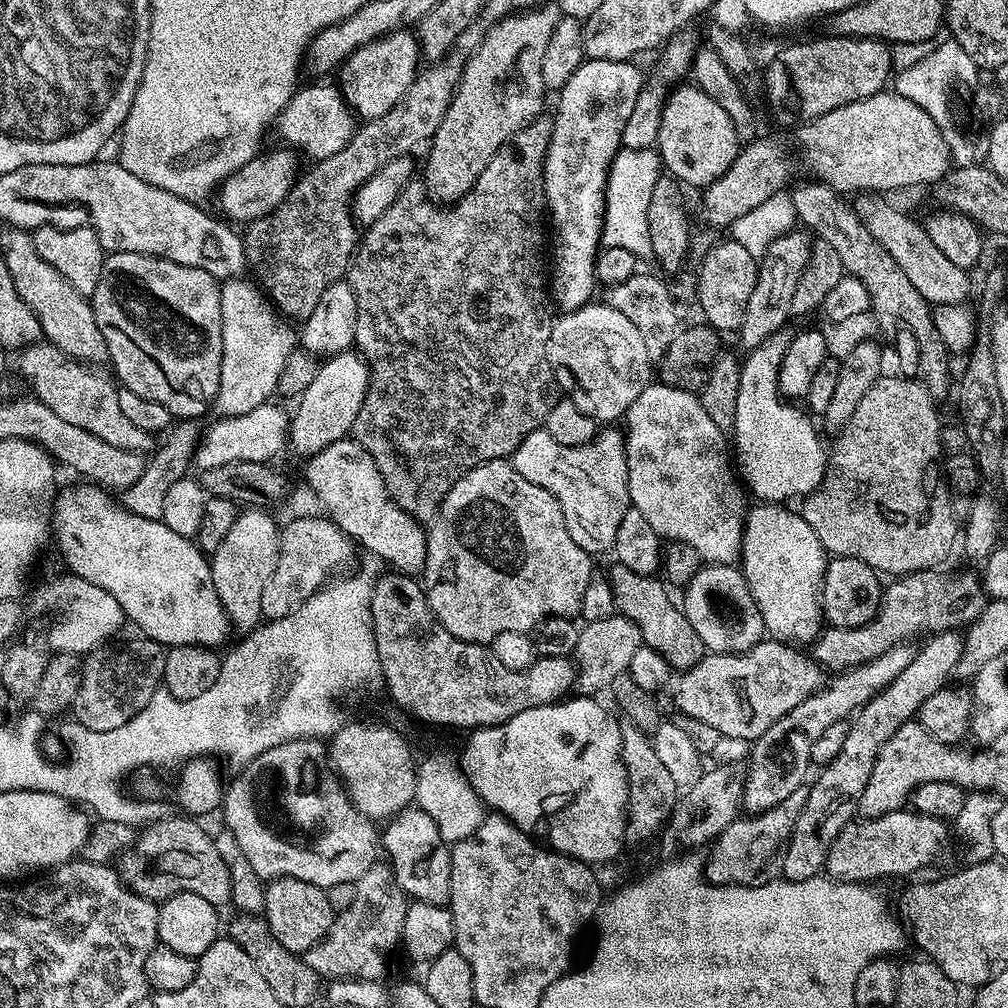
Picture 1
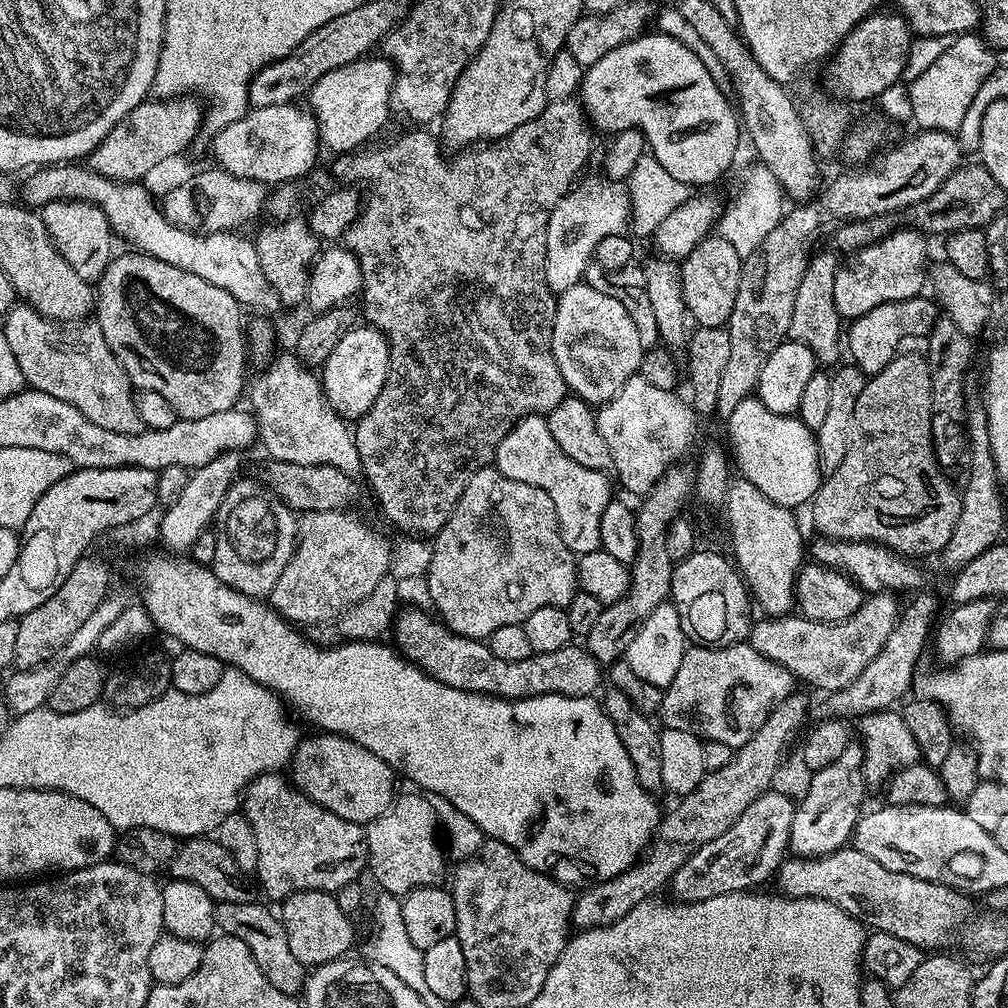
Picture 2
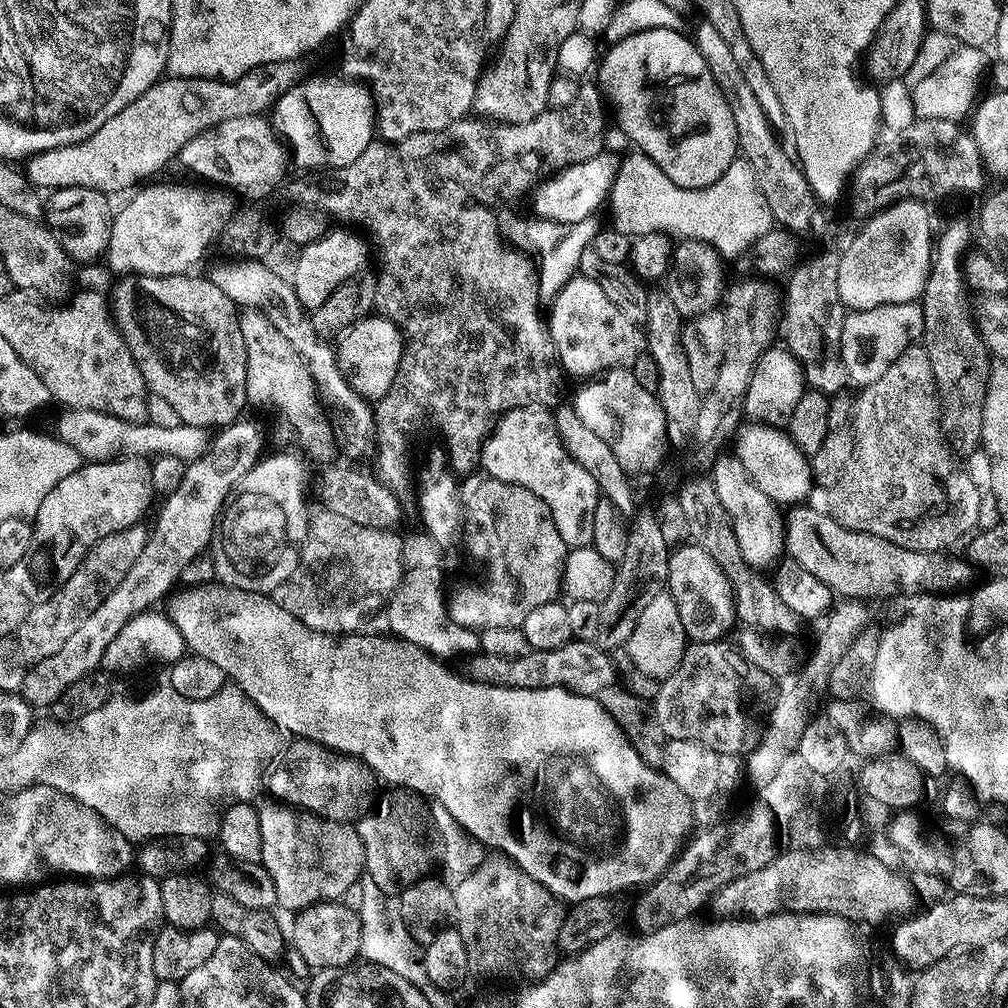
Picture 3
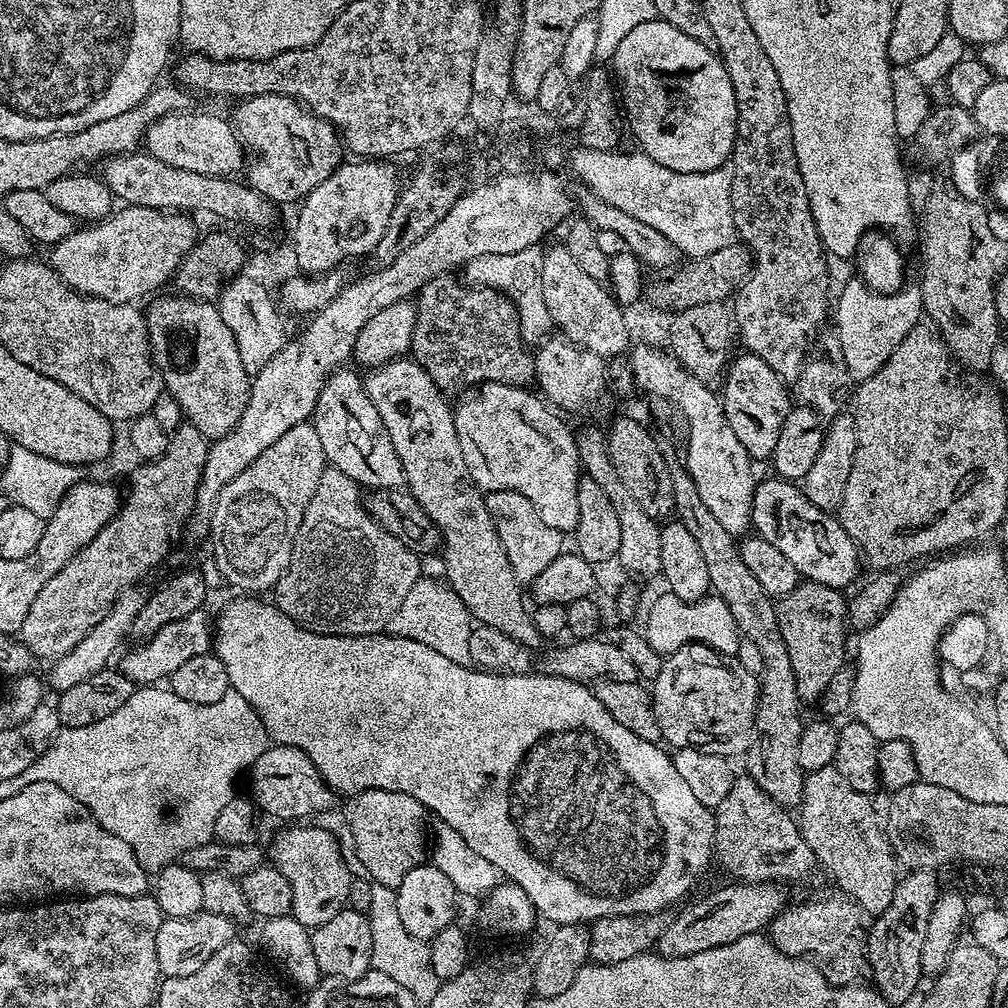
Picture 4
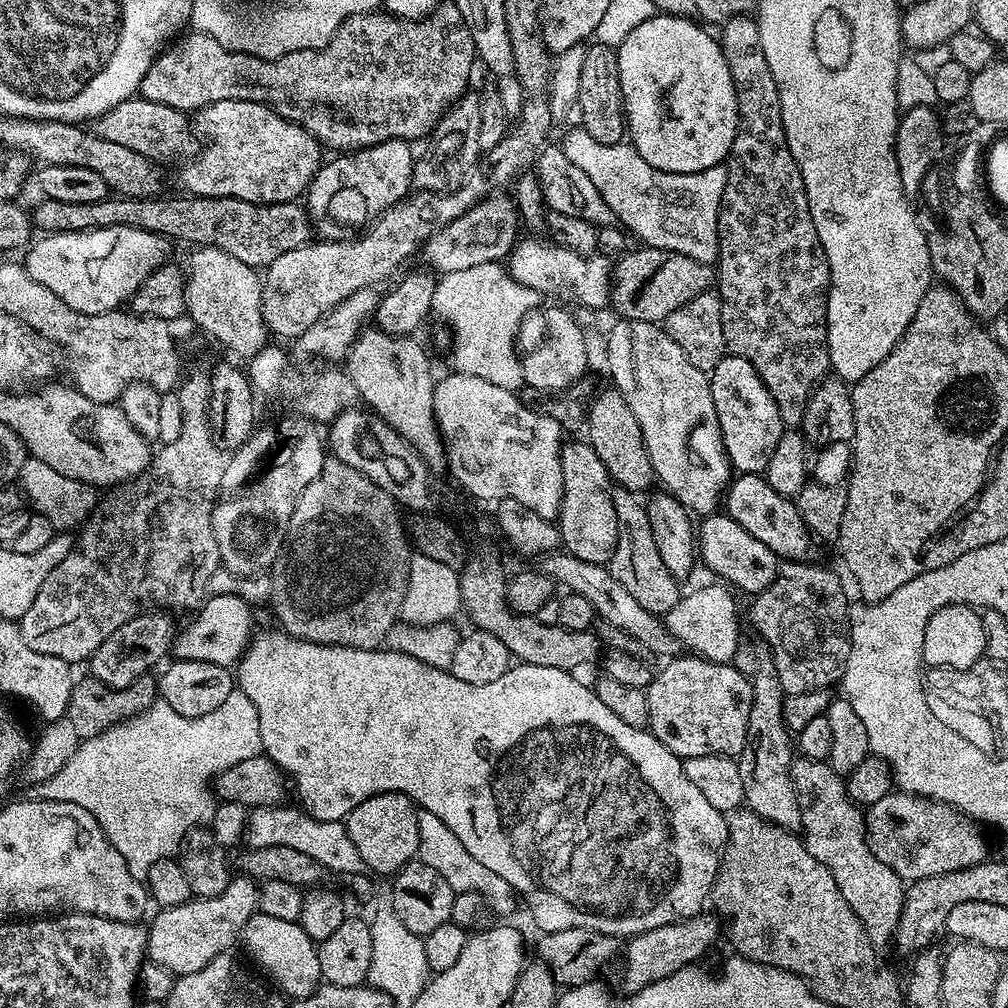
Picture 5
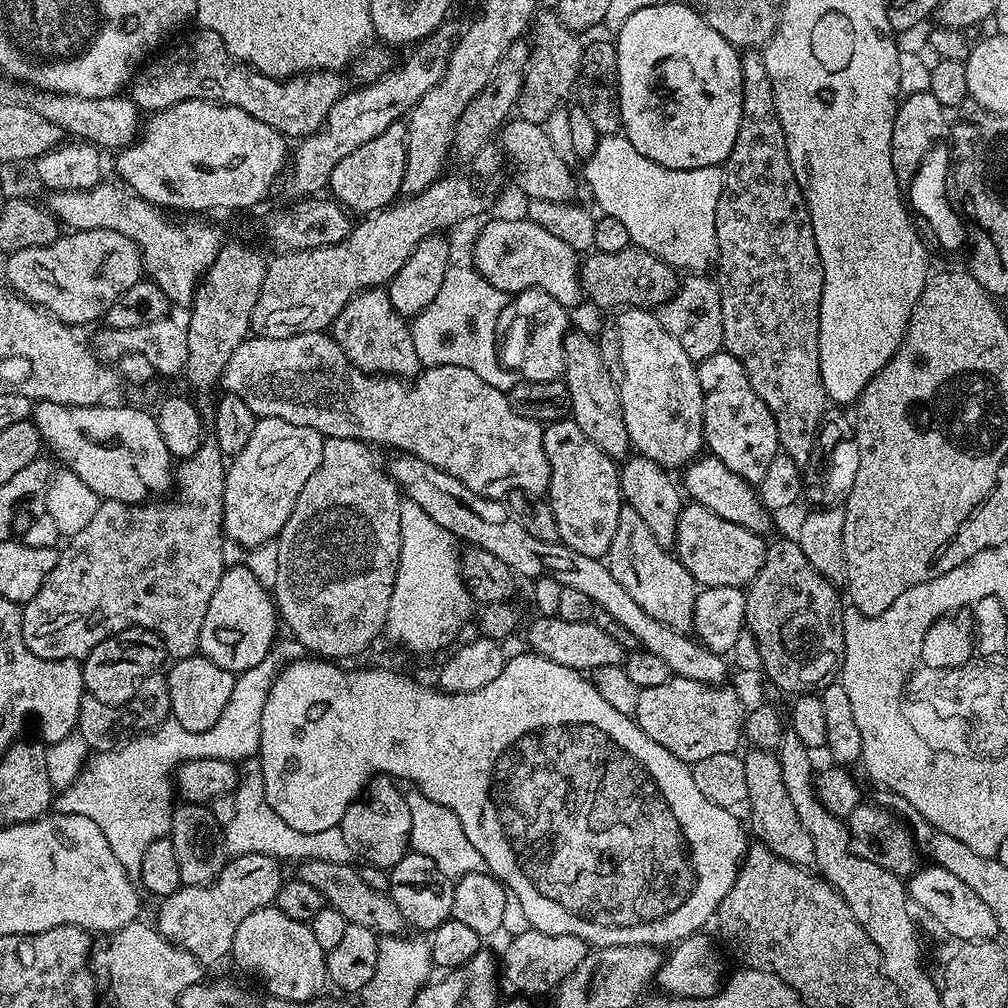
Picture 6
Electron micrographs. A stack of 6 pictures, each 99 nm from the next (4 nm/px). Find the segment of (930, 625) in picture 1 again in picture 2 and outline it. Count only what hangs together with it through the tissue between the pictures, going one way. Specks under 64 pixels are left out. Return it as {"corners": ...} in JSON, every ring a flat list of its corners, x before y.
{"corners":[[885,590,873,592,861,604,859,610,848,620,842,620,838,624,818,624,814,620,807,620,799,614,786,616,774,616,771,618,760,618,752,625,750,643,754,651,778,662,786,671,791,672,797,681,805,680,816,688,821,688,824,694,831,694,850,686,870,662,882,650,890,630,896,625,898,619,898,607,896,608,897,597]]}

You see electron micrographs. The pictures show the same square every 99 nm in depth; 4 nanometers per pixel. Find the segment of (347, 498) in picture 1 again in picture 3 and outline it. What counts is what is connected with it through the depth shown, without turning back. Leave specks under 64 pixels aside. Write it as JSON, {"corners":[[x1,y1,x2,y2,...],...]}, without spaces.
{"corners":[[245,307,239,317,242,342,246,346,246,390,249,397,256,399,257,396,262,403,273,404,277,408,276,416,280,419,281,434,293,436,309,457,330,455,332,448,334,452,334,429,329,417,322,411,320,398,316,394,316,383,312,380,310,370,304,365,304,359,294,350,294,346,290,346,286,334,282,334,282,330,278,330,278,326,274,326,272,319,265,316,261,309]]}

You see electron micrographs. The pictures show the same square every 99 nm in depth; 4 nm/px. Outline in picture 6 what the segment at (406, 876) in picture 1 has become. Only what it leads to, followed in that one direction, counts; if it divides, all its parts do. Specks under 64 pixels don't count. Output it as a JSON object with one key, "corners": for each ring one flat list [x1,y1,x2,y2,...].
{"corners":[[373,776,366,791,354,801,341,818,339,827,350,842,353,853,365,865,391,870,410,851,410,806,407,795,399,792,397,781,390,776]]}

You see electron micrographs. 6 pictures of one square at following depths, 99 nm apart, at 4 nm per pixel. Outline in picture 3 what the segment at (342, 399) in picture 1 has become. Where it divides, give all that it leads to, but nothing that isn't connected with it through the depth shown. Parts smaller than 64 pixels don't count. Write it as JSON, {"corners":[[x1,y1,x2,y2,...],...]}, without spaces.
{"corners":[[365,314,355,324,348,325,339,340,340,345,337,343,334,348,336,361,352,383,354,391,369,402,381,400,398,374,404,353,404,336,400,327,386,316]]}

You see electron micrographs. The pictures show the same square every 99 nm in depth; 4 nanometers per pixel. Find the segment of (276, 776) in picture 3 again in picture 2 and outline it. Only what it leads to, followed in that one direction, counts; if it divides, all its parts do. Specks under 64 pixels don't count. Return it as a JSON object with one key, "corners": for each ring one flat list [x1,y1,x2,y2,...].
{"corners":[[312,735,316,736,310,737,309,740,308,737,301,739,292,754,290,761,290,769,292,768,290,783,292,787,302,793,303,796,307,796,313,804,330,810,330,814,338,814,338,818,346,818,361,826,371,824,392,805,394,799,394,791,392,792,394,773,392,768,386,762,382,762,382,758,378,758,378,754,370,754,370,750,358,746,358,742,347,740,344,736]]}

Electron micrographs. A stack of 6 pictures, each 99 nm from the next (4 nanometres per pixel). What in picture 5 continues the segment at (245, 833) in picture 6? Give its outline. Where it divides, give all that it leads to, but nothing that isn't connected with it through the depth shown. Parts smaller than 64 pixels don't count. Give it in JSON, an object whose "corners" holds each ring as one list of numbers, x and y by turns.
{"corners":[[269,806,249,811,247,847,291,846,293,850,302,850,302,854,310,854,310,858,317,860,329,873,341,872,341,877,344,878,365,871,362,854,358,854,358,846,350,842,347,823,339,820,319,820,299,807,284,807]]}

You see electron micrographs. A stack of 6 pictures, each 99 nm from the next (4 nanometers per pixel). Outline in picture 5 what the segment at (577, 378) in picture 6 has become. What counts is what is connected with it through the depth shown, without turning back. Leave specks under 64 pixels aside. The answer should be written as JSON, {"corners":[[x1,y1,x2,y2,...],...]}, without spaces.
{"corners":[[608,386,601,396,596,394,591,397,586,423,587,430,588,444,594,450,594,454,602,458,602,466,606,466,606,470,619,487,637,494,647,493,653,487,651,484,654,484,656,475,654,466,650,466,650,454,646,454,642,426,638,426,638,418,634,418,634,410,630,410,626,398,615,386]]}

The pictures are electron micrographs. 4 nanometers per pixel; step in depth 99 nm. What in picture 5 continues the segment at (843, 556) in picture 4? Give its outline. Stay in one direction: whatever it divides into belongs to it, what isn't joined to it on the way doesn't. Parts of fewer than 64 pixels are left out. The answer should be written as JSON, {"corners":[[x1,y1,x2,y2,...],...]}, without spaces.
{"corners":[[740,474,729,483,726,495,722,500,726,515,734,518,742,530,750,530,758,542,766,542,770,550,785,561,804,560,811,550,814,537,809,532,802,514,796,509,795,503,789,497,778,494,772,489,763,475]]}

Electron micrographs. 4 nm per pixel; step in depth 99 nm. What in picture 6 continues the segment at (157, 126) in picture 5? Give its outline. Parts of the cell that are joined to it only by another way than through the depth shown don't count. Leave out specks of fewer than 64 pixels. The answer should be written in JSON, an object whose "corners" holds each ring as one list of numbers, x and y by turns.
{"corners":[[36,94,36,97,30,100,30,106,69,137,85,144,95,144,101,150,128,148,142,131,142,112,133,100,124,94,102,98]]}

